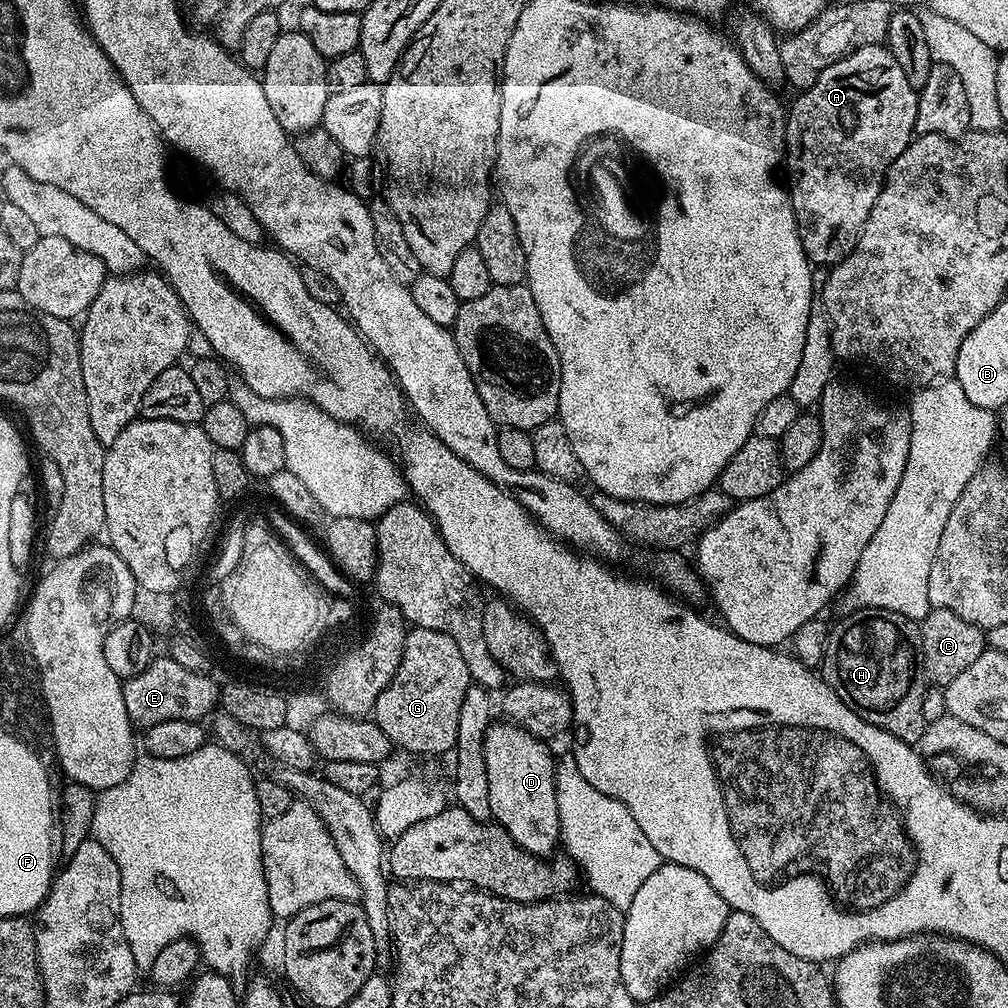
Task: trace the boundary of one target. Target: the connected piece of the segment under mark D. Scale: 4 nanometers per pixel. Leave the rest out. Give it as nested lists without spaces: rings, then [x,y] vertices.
[[[492,723],[484,734],[484,761],[486,778],[490,781],[492,820],[502,825],[506,834],[510,834],[522,850],[532,856],[551,857],[561,843],[556,760],[545,741],[531,736],[519,724],[503,723]]]

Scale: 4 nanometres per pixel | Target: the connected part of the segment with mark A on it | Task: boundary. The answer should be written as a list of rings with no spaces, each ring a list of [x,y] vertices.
[[[871,44],[826,66],[816,81],[797,96],[800,97],[793,102],[792,108],[790,104],[786,112],[784,146],[786,164],[788,160],[787,187],[798,234],[802,238],[802,250],[813,266],[841,264],[856,249],[866,218],[870,218],[870,210],[874,210],[874,202],[884,185],[888,167],[914,139],[918,92],[910,86],[910,82],[906,82],[902,66],[894,62],[887,47]]]

